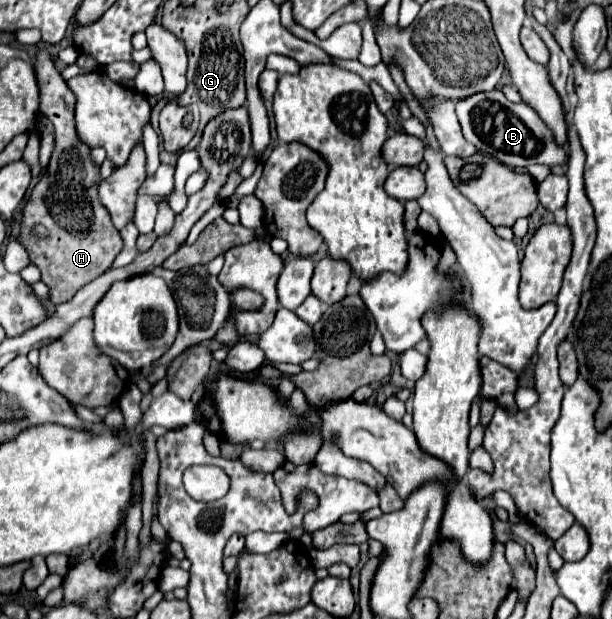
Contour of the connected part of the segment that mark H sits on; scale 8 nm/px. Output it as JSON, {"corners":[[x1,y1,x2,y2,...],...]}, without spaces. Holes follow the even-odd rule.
{"corners":[[39,50,35,56,35,78,39,84,39,110,55,126,55,150,47,170,25,202,17,240,29,250,31,262,39,266,41,280,49,286,49,302,57,306,71,300,79,288,111,268,115,256,123,250,123,238,97,198,101,180,99,168,91,162,91,150,75,134,75,94,57,72,47,50],[37,224,47,228,47,238,33,234]]}

